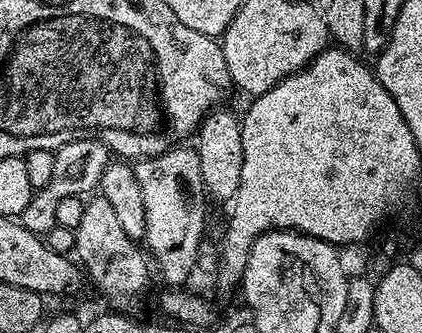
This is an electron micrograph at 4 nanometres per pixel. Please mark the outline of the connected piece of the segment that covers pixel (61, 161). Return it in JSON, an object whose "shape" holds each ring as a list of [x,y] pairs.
{"shape":[[[78,138],[59,147],[53,160],[53,176],[49,176],[49,184],[32,193],[29,208],[25,208],[21,216],[23,226],[29,228],[29,232],[40,236],[48,234],[56,225],[57,204],[61,204],[61,200],[66,198],[90,195],[98,187],[108,161],[107,145],[96,138]]]}

